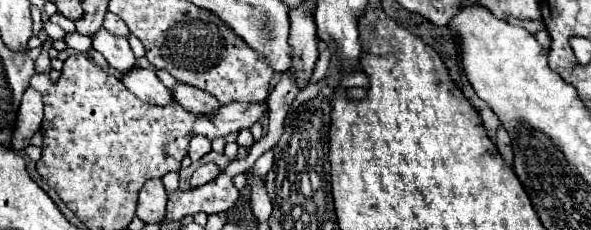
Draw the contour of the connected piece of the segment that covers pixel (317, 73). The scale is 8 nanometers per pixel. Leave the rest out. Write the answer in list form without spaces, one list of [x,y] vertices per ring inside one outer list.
[[[321,40],[319,42],[318,51],[319,51],[319,57],[316,62],[313,75],[311,78],[312,84],[317,83],[319,80],[321,80],[326,76],[326,74],[328,73],[327,70],[331,64],[330,62],[331,62],[332,55],[328,47],[326,46],[326,44],[323,43]]]

